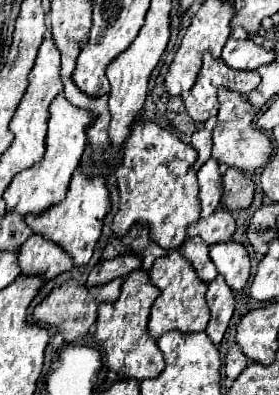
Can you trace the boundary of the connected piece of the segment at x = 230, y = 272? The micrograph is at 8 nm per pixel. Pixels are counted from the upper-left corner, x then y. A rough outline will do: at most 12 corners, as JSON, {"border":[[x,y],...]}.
{"border":[[215,243],[209,255],[233,291],[245,287],[251,273],[241,243]]}

